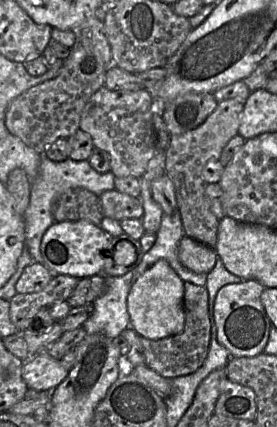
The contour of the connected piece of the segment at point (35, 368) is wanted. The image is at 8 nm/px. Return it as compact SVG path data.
M38 353L26 360L22 378L27 387L36 391L54 390L67 377L62 361L48 353Z

